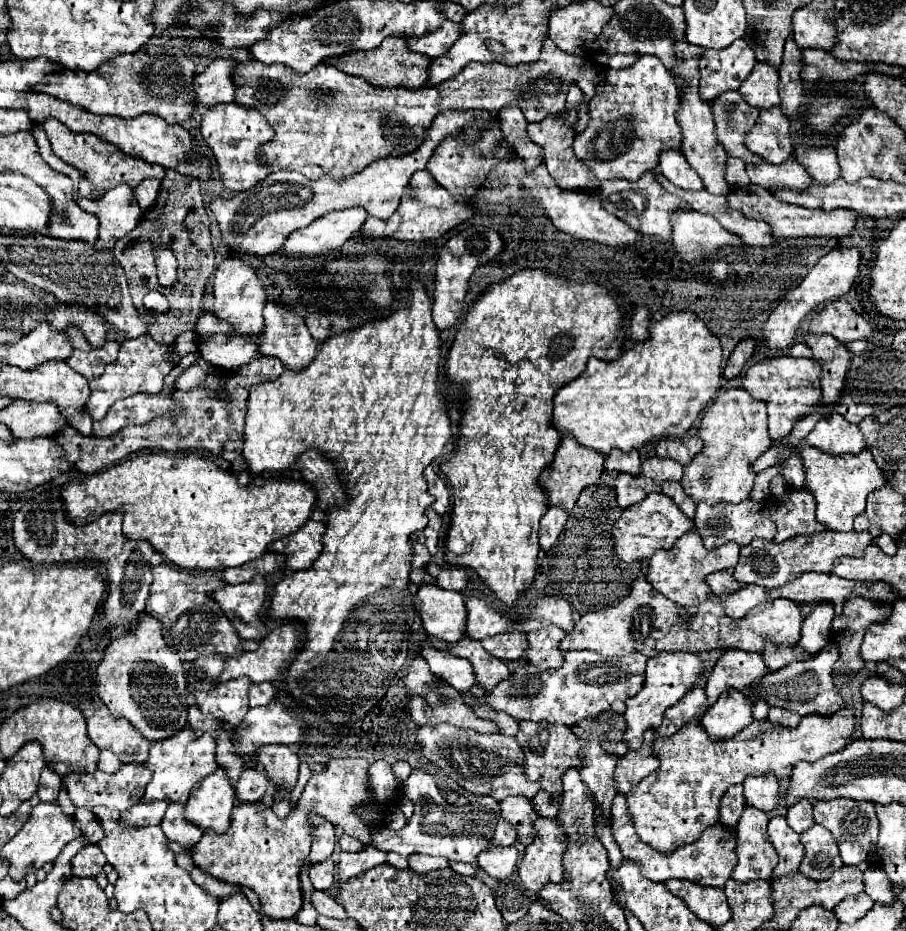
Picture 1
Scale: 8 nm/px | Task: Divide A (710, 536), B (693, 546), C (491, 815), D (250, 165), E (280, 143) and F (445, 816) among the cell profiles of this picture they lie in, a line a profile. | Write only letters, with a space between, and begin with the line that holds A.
A
B
C F
D
E

